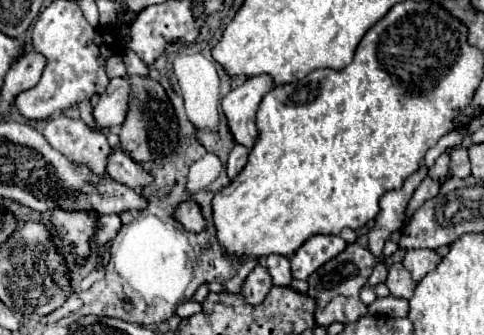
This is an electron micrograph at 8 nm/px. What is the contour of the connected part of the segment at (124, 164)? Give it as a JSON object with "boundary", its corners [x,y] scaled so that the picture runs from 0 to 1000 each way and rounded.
{"boundary":[[[236,445],[227,457],[219,516],[231,534],[240,534],[240,540],[248,540],[248,546],[256,546],[256,552],[264,552],[269,564],[281,564],[281,570],[310,546],[310,522],[281,481],[273,481],[260,457],[252,457],[248,445]]]}

